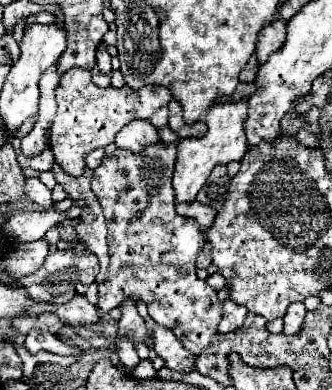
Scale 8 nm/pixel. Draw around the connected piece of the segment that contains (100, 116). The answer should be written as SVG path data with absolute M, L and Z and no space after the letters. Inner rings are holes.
M70 69L62 75L58 87L56 87L56 101L58 101L58 113L50 127L50 151L54 153L54 161L72 177L78 177L84 173L84 157L86 153L106 147L114 143L116 133L134 119L148 119L154 115L160 107L168 105L172 99L170 89L148 85L142 89L130 89L130 87L106 87L100 89L92 83L90 71L86 69Z

